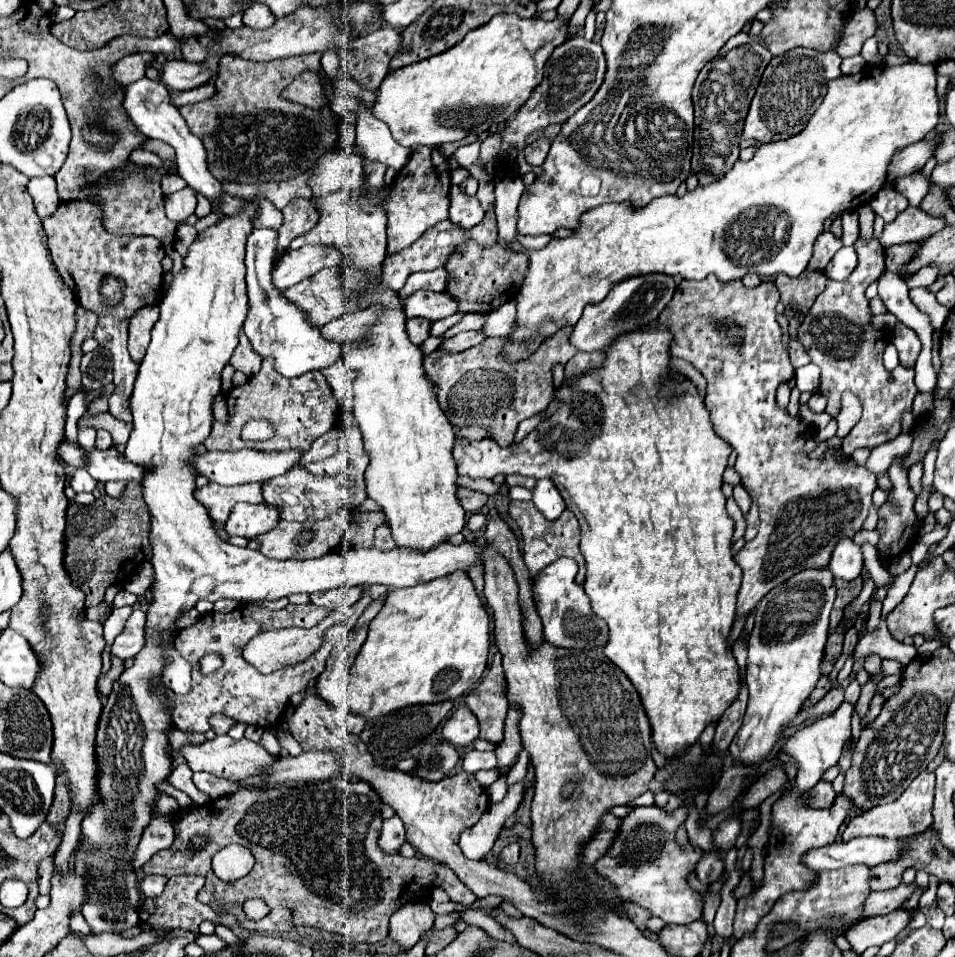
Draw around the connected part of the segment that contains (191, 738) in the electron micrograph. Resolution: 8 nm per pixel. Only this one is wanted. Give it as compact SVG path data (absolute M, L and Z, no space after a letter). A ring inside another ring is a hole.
M176 728L170 732L170 744L176 750L180 750L180 746L186 746L186 744L200 744L202 740L206 740L204 734L186 734L186 732L180 732Z

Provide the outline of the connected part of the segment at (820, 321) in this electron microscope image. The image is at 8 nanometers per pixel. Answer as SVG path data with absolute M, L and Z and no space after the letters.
M858 238L854 244L860 254L856 270L842 282L828 280L826 290L816 298L814 306L806 314L798 328L798 340L808 350L812 362L820 368L820 388L818 392L828 398L826 412L836 414L840 410L840 394L852 390L862 402L862 418L856 428L844 438L842 450L850 456L856 448L876 448L900 434L900 416L904 410L912 408L918 388L914 384L914 368L898 365L892 372L882 366L882 352L888 344L888 334L876 330L870 324L868 300L864 296L866 288L878 280L884 270L884 248L876 238L868 244Z

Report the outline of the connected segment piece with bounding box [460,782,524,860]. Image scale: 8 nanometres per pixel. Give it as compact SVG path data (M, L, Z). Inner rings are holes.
M516 782L508 786L508 794L500 804L492 804L490 810L484 814L484 818L480 818L480 822L468 830L464 830L464 834L460 834L460 850L464 852L466 858L470 860L482 860L486 858L486 854L492 850L498 832L502 830L504 818L508 818L508 814L514 814L520 800L522 800L522 790L524 790L524 782Z

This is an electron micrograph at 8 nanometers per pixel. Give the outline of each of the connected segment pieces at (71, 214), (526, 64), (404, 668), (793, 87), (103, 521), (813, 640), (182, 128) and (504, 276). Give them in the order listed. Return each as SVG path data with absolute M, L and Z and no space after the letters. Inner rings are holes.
M64 202L52 214L42 222L46 238L48 238L48 250L52 256L52 262L56 264L58 274L64 278L64 282L74 290L78 302L94 310L98 318L98 326L94 332L94 338L100 342L100 346L108 348L114 362L114 392L108 398L110 414L116 420L132 422L132 412L128 410L128 398L134 388L136 370L138 364L130 358L126 350L128 340L128 320L144 306L156 306L160 304L164 292L162 292L162 258L164 248L160 240L150 236L112 236L104 230L102 222L102 210L94 206L94 202ZM104 276L120 276L126 282L124 288L124 302L120 306L110 308L104 300L100 300L98 286Z
M496 14L488 24L468 32L468 36L446 50L444 54L426 58L420 64L404 66L396 72L390 72L380 88L378 88L378 100L372 108L372 114L380 120L384 120L392 132L392 138L406 148L416 146L442 146L446 142L456 142L472 134L488 132L498 124L504 124L512 118L514 112L518 112L536 86L542 82L544 76L544 64L548 62L548 56L558 44L564 44L568 34L570 20L556 18L552 22L546 20L524 20L516 14Z
M462 570L436 578L428 584L412 588L390 590L380 612L370 622L368 638L356 658L348 684L348 706L354 714L362 714L368 720L380 714L390 714L410 704L432 704L444 700L456 700L460 694L472 690L480 680L490 652L490 616L478 596L470 576Z
M824 52L818 58L798 60L790 70L776 68L776 60L772 60L752 98L744 124L744 138L754 138L764 144L786 140L804 130L826 94L826 84L840 76L840 62L842 58L836 52Z
M128 482L120 498L98 496L90 506L70 504L66 526L64 566L74 582L86 594L86 608L98 606L112 584L126 582L144 562L152 558L150 546L150 512L142 496L140 482Z
M808 568L798 574L794 574L784 584L776 586L768 598L760 600L760 606L756 606L756 626L750 636L750 648L748 648L748 662L746 662L746 680L750 688L750 700L748 710L742 722L742 728L738 730L734 742L730 744L730 752L736 760L744 762L746 766L758 766L766 760L772 746L778 738L782 738L782 726L790 722L798 710L802 708L802 702L810 696L814 690L818 678L820 678L820 660L824 654L824 644L828 638L828 616L832 610L836 598L836 586L834 576L828 568Z
M140 78L140 80L132 82L130 86L126 86L124 106L126 106L128 114L130 114L130 118L134 120L134 124L146 136L156 138L156 140L162 140L162 142L166 142L166 144L170 144L174 148L176 162L178 162L178 176L182 176L192 190L196 190L202 196L208 196L210 200L214 200L222 192L220 182L208 170L206 148L204 148L202 140L188 130L188 126L186 126L184 118L180 116L178 108L172 104L172 100L170 100L168 90L166 90L164 84L152 82L148 78Z
M468 240L450 254L444 268L448 272L448 282L444 292L456 298L458 312L490 314L498 310L504 302L510 302L516 298L516 290L520 290L520 282L524 280L524 274L528 270L528 258L526 254L512 252L500 246L498 242L490 248L484 248L474 240Z

